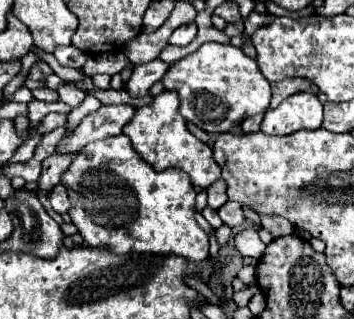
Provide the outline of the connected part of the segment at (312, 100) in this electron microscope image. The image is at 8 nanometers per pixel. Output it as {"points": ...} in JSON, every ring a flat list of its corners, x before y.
{"points":[[299,92,283,100,275,110,267,110,261,122,263,134,285,136,297,130,317,130,323,120,323,104,311,92]]}

